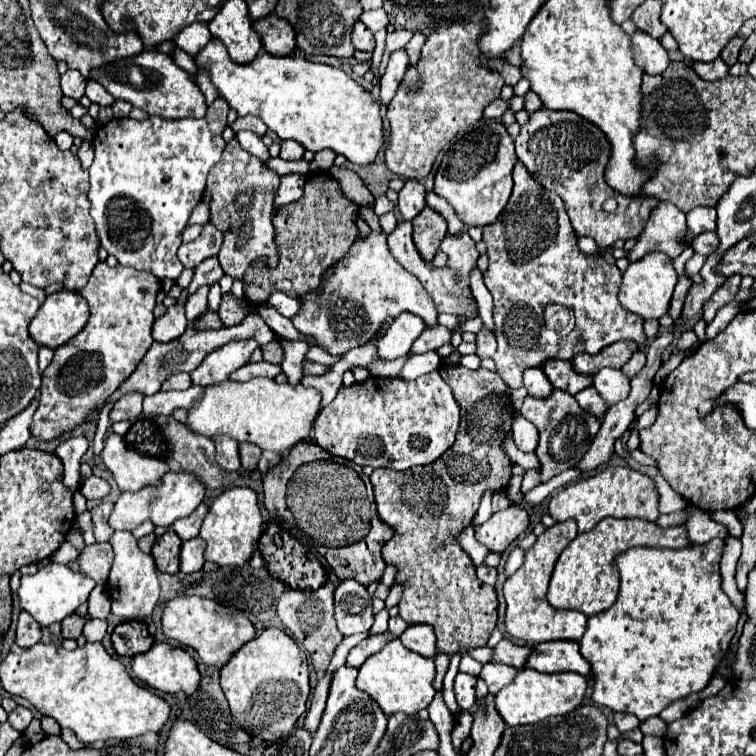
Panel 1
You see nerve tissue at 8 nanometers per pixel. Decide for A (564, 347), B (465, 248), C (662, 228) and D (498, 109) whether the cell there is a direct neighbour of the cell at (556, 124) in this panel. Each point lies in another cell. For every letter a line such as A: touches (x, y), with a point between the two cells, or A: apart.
A: touches (551, 191)
B: apart
C: touches (646, 221)
D: apart

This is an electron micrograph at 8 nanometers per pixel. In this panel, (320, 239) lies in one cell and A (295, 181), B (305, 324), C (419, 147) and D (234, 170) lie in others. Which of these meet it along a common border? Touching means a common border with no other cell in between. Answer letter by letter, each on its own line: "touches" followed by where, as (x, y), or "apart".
A: touches (298, 199)
B: touches (345, 252)
C: apart
D: touches (276, 248)

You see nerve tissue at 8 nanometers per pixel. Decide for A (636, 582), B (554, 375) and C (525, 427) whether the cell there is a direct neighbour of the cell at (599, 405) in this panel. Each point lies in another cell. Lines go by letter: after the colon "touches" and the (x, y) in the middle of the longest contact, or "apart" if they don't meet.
A: apart
B: touches (582, 389)
C: apart

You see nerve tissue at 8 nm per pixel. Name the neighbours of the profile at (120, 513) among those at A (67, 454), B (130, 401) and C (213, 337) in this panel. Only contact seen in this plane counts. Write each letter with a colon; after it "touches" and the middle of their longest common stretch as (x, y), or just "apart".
A: apart
B: apart
C: apart

